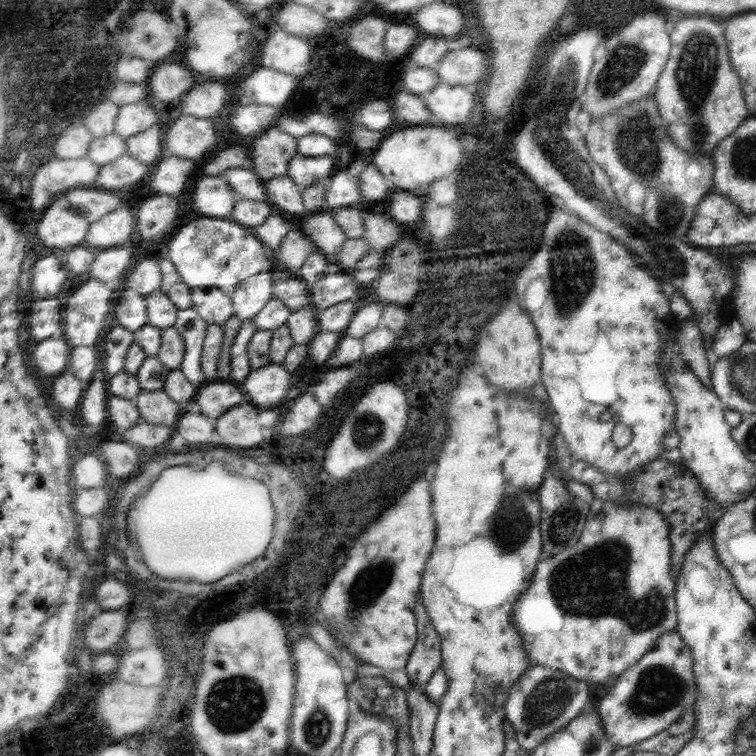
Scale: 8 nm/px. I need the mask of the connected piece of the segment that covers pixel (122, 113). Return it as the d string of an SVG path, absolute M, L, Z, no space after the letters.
M148 102L126 104L118 107L118 116L115 122L115 132L120 138L128 139L134 134L148 130L158 121L152 106Z

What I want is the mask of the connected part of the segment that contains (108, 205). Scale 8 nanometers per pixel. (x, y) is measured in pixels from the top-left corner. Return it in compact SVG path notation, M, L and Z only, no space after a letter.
M74 188L66 192L66 200L85 219L88 224L100 220L102 216L116 210L120 206L118 198L110 192L100 192L100 190L82 190Z

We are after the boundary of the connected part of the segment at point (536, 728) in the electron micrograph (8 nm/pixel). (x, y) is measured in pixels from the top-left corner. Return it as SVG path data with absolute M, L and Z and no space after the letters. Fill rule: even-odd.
M532 664L511 686L505 704L505 720L516 731L516 740L532 752L551 734L564 728L579 714L593 708L588 683L581 684L563 671Z

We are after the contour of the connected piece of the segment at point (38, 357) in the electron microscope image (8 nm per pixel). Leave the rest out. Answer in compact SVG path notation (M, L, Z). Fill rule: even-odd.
M50 337L36 344L32 358L44 374L54 376L67 368L71 349L72 347L68 346L68 342L64 338Z

